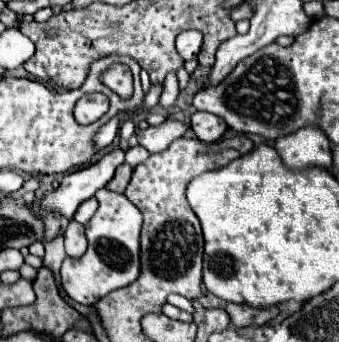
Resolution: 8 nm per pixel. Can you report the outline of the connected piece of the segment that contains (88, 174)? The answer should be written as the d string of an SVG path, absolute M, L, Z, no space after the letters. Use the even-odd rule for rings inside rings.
M114 148L112 152L104 154L98 162L66 174L62 178L58 190L46 194L44 208L60 212L66 218L72 218L76 208L84 200L92 198L96 194L96 190L104 188L112 180L116 168L122 162L124 162L124 150Z

